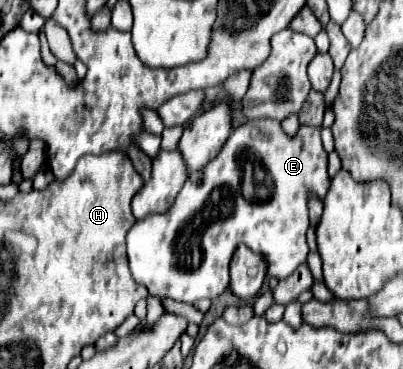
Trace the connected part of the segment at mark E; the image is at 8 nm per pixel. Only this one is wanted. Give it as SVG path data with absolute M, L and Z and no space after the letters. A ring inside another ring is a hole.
M256 120L246 122L240 128L234 128L230 138L226 140L220 154L206 164L206 168L192 172L184 188L174 200L174 208L166 214L152 214L150 218L138 220L128 232L128 258L130 270L138 284L146 286L150 296L156 298L172 298L184 304L196 304L202 298L218 298L229 286L229 264L238 244L246 244L254 252L262 254L268 260L268 276L276 276L278 280L288 278L300 264L306 262L308 244L308 192L316 192L318 198L324 198L330 186L330 178L326 172L328 154L322 148L320 128L302 126L296 138L290 138L282 132L280 122L272 120ZM188 222L200 222L200 264L192 270L178 268L176 254L176 238L184 230Z

